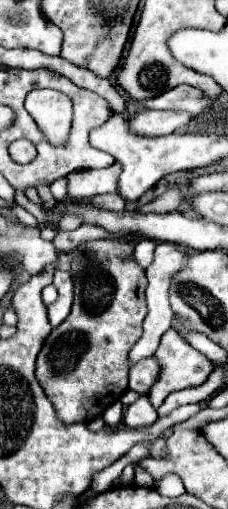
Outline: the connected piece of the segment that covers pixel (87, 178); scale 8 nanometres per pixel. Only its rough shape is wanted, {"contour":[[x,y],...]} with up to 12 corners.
{"contour":[[122,166],[72,172],[68,196],[118,192]]}

